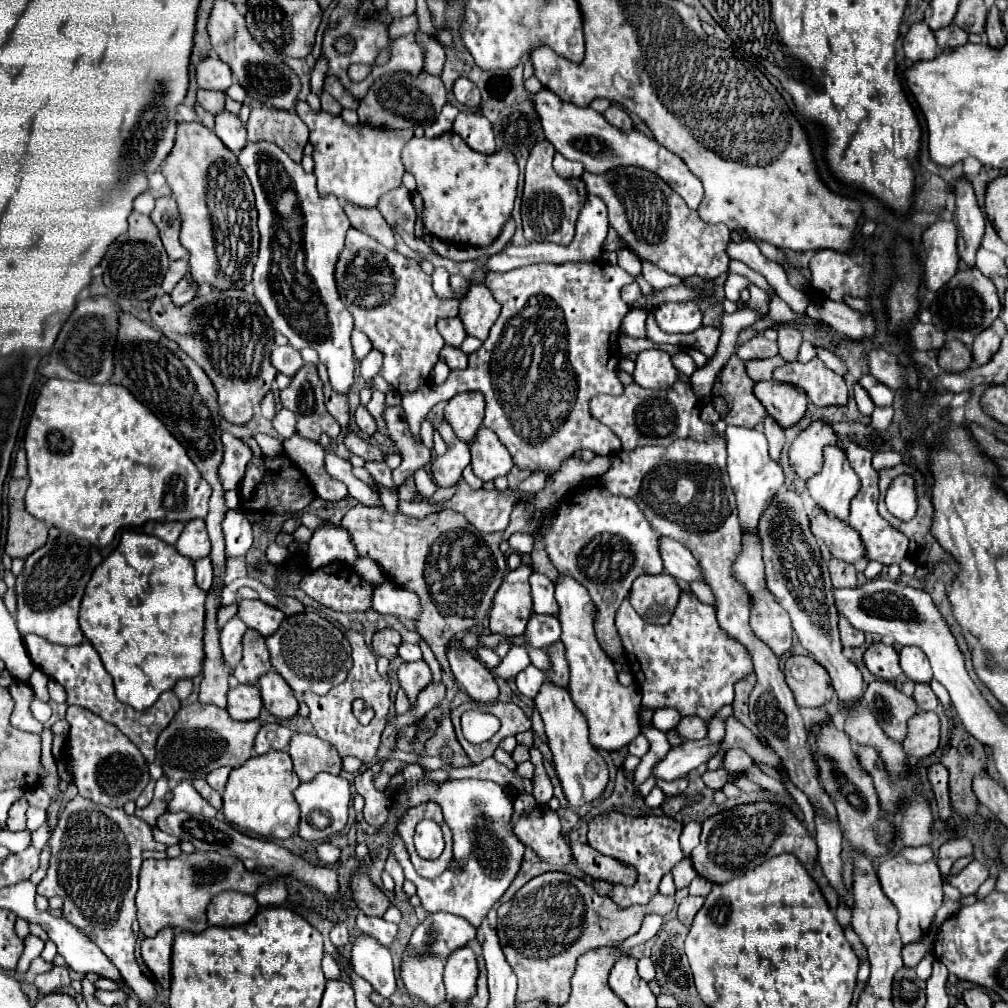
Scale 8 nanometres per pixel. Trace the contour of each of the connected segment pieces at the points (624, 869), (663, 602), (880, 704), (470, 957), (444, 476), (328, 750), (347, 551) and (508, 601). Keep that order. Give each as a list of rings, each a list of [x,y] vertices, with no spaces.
[[[571,844],[573,860],[581,872],[591,876],[593,880],[607,880],[609,884],[623,884],[633,886],[637,882],[637,870],[627,864],[619,864],[619,860],[611,856],[603,856],[601,852],[593,850],[589,844]]]
[[[643,574],[633,582],[629,602],[649,624],[667,624],[679,602],[681,588],[669,574]]]
[[[875,680],[865,690],[865,706],[875,716],[883,732],[895,740],[903,742],[907,736],[907,720],[917,712],[917,704],[911,696],[905,696],[891,682]]]
[[[463,946],[459,952],[453,952],[445,962],[445,990],[449,1006],[467,1004],[475,996],[477,982],[477,960],[469,946]]]
[[[447,422],[439,426],[439,434],[447,444],[447,452],[437,460],[433,460],[431,466],[437,486],[447,488],[447,486],[455,486],[461,480],[461,472],[471,462],[471,454],[469,454],[469,446],[455,436],[455,432]]]
[[[295,734],[289,744],[289,754],[301,782],[313,780],[319,772],[339,774],[343,768],[335,748],[313,734]]]
[[[325,520],[325,524],[321,524],[313,532],[309,546],[311,548],[307,554],[307,564],[313,570],[323,568],[323,564],[333,564],[333,562],[355,566],[355,562],[359,560],[359,552],[353,544],[351,534],[345,528],[333,524],[331,520]]]
[[[525,564],[507,572],[501,588],[493,598],[493,606],[489,612],[489,628],[493,634],[521,636],[525,632],[527,620],[533,612],[529,588],[531,572],[533,570]]]

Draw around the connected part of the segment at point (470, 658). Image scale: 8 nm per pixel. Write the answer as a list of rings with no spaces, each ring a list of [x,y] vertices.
[[[449,648],[447,660],[451,664],[451,672],[459,686],[467,692],[475,702],[495,702],[499,696],[499,686],[487,666],[477,660],[469,650]]]

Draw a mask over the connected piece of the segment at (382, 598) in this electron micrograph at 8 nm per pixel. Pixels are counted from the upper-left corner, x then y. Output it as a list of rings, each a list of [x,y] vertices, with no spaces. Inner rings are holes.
[[[383,580],[373,590],[371,606],[373,610],[387,614],[387,616],[415,620],[415,614],[419,612],[419,598],[413,592],[407,592],[405,588],[399,588],[391,584],[389,580]]]

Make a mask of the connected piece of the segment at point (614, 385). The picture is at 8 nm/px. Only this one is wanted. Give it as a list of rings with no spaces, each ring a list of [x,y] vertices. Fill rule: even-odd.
[[[591,262],[591,264],[531,264],[531,266],[523,266],[523,268],[515,268],[515,270],[509,270],[509,272],[489,272],[485,276],[485,286],[493,292],[495,300],[501,304],[501,314],[499,318],[495,320],[487,340],[483,342],[483,346],[469,354],[469,366],[465,370],[453,370],[449,374],[449,378],[437,386],[437,384],[425,384],[423,388],[419,388],[419,392],[409,392],[407,396],[403,396],[403,412],[405,412],[405,420],[409,424],[409,432],[413,434],[415,440],[419,440],[419,430],[421,430],[421,424],[423,420],[427,418],[427,412],[441,400],[449,400],[453,398],[455,394],[461,394],[461,392],[467,392],[467,390],[477,390],[485,396],[485,420],[483,420],[483,426],[491,428],[499,440],[503,442],[503,446],[509,450],[513,462],[521,468],[521,470],[529,470],[529,472],[537,472],[537,470],[551,470],[551,472],[557,472],[561,462],[567,460],[569,456],[573,456],[577,450],[593,450],[595,454],[601,454],[601,456],[613,456],[615,452],[621,450],[621,440],[615,436],[615,432],[611,428],[607,428],[605,424],[599,424],[597,420],[591,418],[589,414],[589,400],[591,396],[595,394],[613,394],[613,396],[619,396],[623,392],[623,384],[621,380],[617,378],[617,366],[619,366],[619,358],[621,358],[621,352],[619,352],[619,346],[617,346],[617,338],[619,338],[619,324],[621,324],[621,318],[627,314],[627,304],[623,302],[621,298],[621,288],[631,284],[633,282],[633,276],[627,274],[623,268],[619,266],[609,266],[605,262]]]

